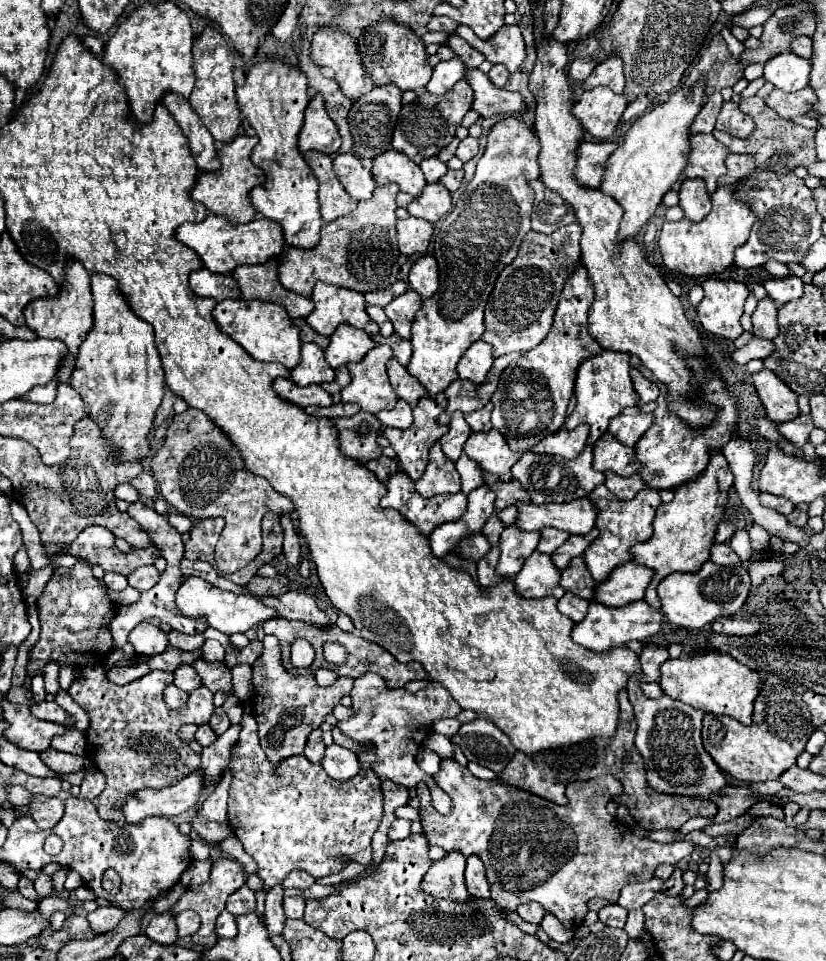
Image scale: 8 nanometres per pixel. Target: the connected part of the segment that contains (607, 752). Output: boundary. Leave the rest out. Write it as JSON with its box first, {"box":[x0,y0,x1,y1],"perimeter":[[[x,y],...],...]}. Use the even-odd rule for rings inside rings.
{"box":[499,690,717,832],"perimeter":[[[619,690],[619,724],[611,738],[593,738],[589,742],[581,742],[577,746],[559,746],[553,750],[545,750],[541,754],[533,754],[531,762],[523,752],[515,752],[509,766],[501,772],[499,780],[523,790],[529,790],[527,782],[527,770],[531,768],[531,790],[533,794],[539,794],[545,800],[551,800],[555,804],[567,804],[565,798],[565,786],[573,780],[589,780],[597,778],[601,774],[613,774],[621,784],[623,792],[613,798],[617,804],[625,804],[631,812],[631,816],[639,822],[641,828],[647,832],[651,830],[679,830],[689,818],[703,816],[713,818],[717,814],[717,806],[713,802],[705,802],[705,798],[677,798],[673,794],[659,794],[657,790],[649,790],[647,778],[645,778],[645,766],[641,754],[635,750],[633,738],[635,738],[635,714],[633,706],[627,698],[627,690]]]}

